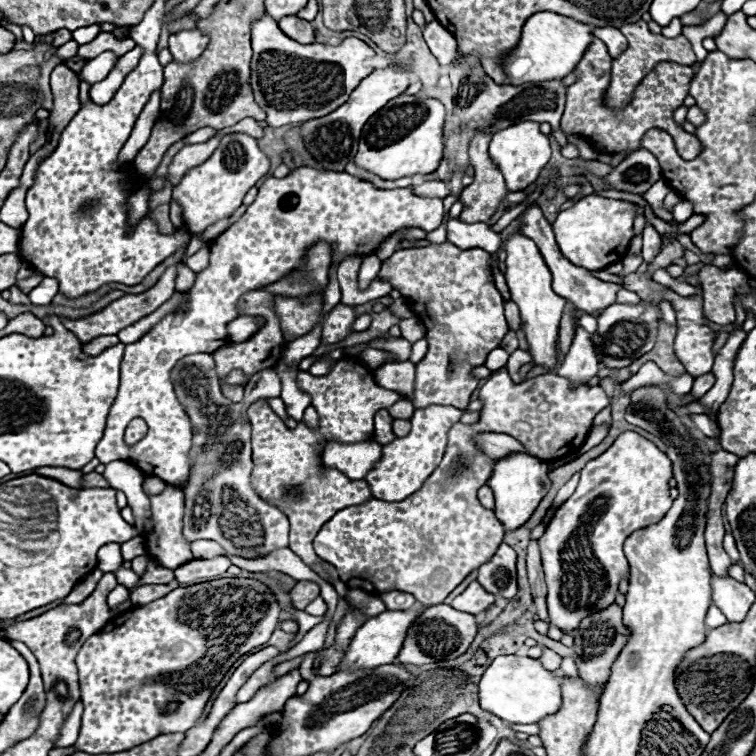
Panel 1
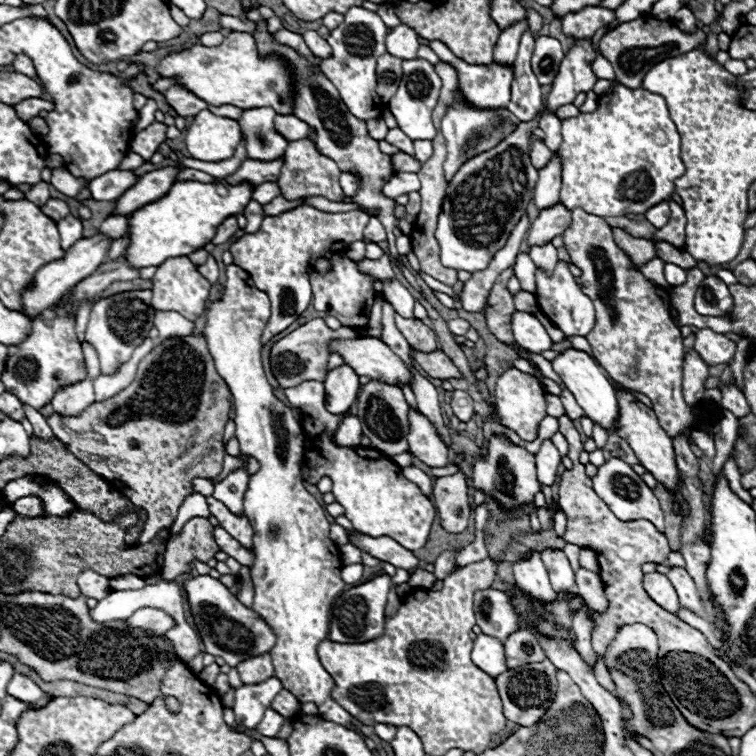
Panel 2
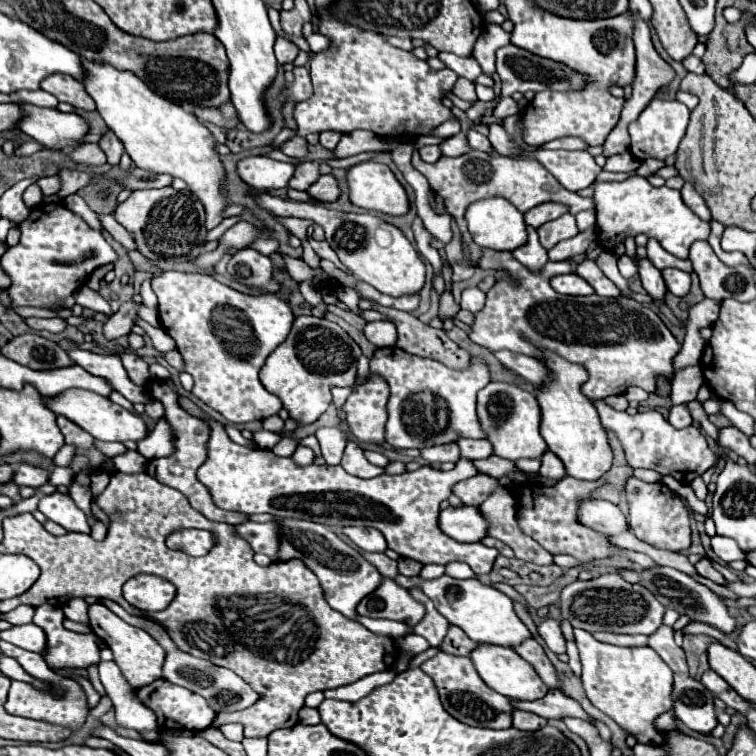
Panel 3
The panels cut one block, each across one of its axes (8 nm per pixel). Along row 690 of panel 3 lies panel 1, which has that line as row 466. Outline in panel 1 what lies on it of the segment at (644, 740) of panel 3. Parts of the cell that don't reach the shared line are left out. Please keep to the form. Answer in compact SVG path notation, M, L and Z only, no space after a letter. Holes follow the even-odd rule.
M636 432L620 434L604 454L600 454L582 468L576 492L556 510L556 516L546 528L546 534L538 540L542 550L542 566L548 582L546 604L550 624L558 626L562 632L570 636L576 636L576 630L580 628L580 622L584 618L612 606L620 580L630 578L630 566L624 558L622 544L628 538L628 534L644 526L652 526L660 518L664 518L664 514L672 506L672 498L668 494L670 478L672 464L668 456Z

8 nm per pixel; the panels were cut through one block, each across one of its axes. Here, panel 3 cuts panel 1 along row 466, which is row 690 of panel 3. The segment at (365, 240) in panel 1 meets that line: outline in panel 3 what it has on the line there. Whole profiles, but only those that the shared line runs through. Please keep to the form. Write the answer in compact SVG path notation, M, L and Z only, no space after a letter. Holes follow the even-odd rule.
M162 678L140 688L138 696L158 716L158 724L166 730L196 732L208 728L216 718L216 712L202 696Z

